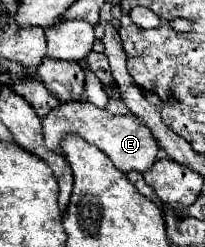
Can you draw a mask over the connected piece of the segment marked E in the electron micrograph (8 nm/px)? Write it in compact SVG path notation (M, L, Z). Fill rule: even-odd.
M67 101L53 109L43 119L43 139L51 151L61 153L61 139L67 133L79 133L89 143L97 145L103 153L107 153L117 169L123 173L129 171L147 171L159 153L159 145L151 135L149 127L137 115L111 115L107 109L99 109L89 101Z

